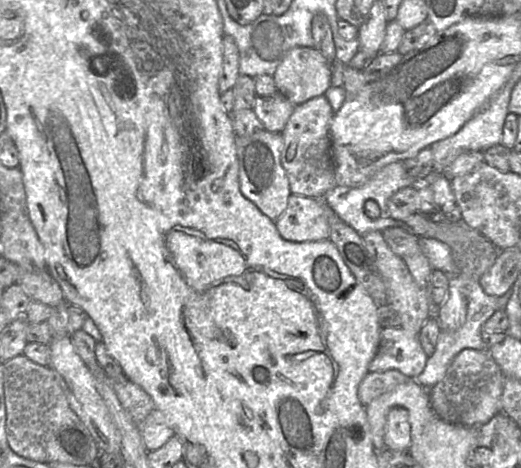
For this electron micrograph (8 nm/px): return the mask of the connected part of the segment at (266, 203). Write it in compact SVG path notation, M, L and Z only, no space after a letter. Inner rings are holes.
M264 129L250 136L236 136L235 144L241 193L275 223L286 209L291 195L289 180L281 164L283 147L281 133L273 133Z

